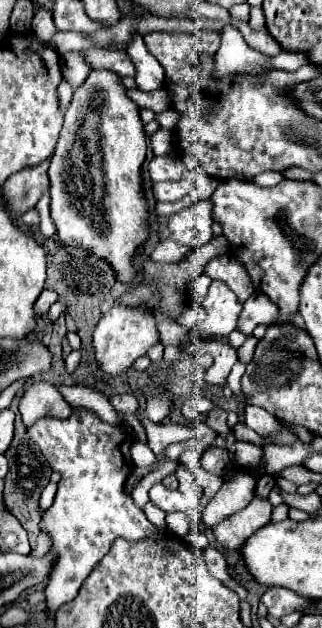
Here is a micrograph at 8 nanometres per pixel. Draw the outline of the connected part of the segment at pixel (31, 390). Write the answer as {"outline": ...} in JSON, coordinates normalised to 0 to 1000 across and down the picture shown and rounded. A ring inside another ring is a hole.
{"outline":[[[106,607],[81,613],[62,632],[62,661],[93,680],[118,661],[211,661],[211,642],[161,610]]]}

